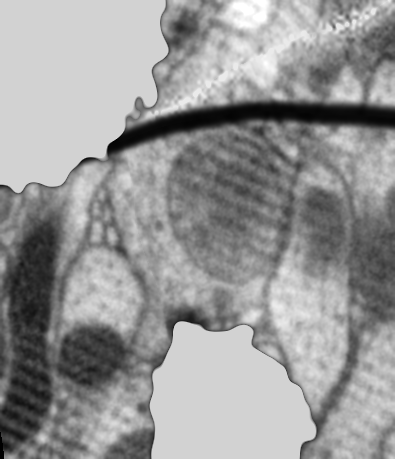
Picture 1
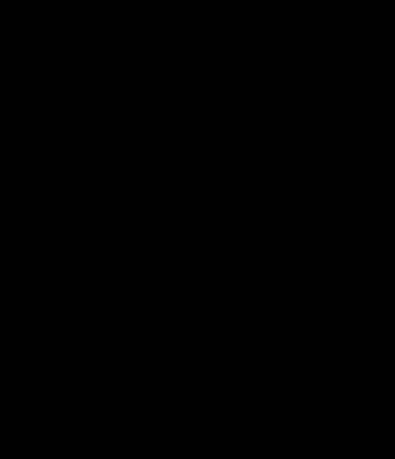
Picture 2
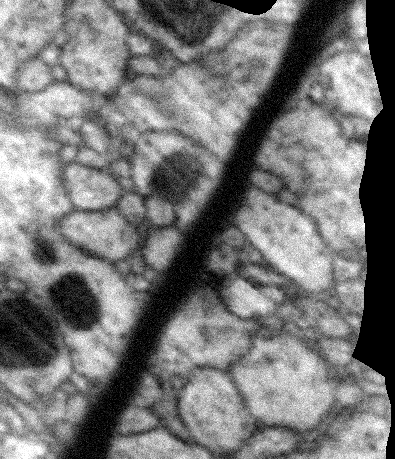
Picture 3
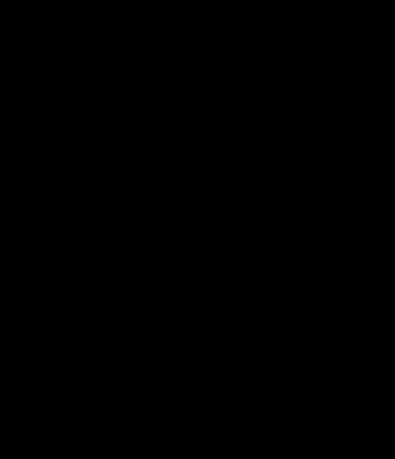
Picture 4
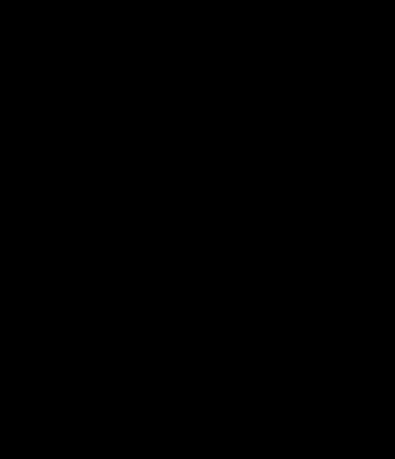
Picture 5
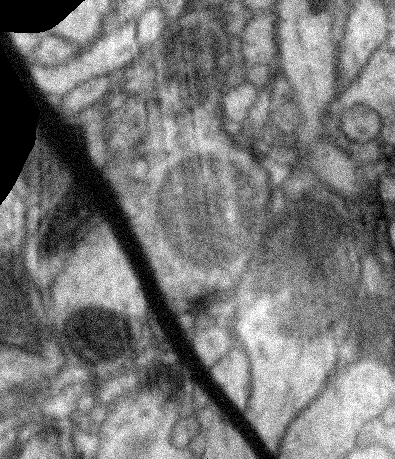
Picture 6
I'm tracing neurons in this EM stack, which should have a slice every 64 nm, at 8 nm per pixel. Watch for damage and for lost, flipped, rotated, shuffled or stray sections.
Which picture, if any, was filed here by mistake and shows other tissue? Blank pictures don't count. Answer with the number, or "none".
3

